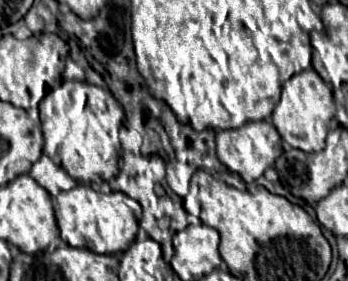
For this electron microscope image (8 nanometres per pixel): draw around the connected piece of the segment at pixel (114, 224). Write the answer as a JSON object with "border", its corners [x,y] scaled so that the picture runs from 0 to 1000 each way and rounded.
{"border":[[[224,655],[218,669],[161,698],[155,754],[178,854],[213,883],[253,883],[276,904],[356,897],[385,861],[397,826],[397,783],[362,733],[351,683],[293,690],[256,658]]]}

